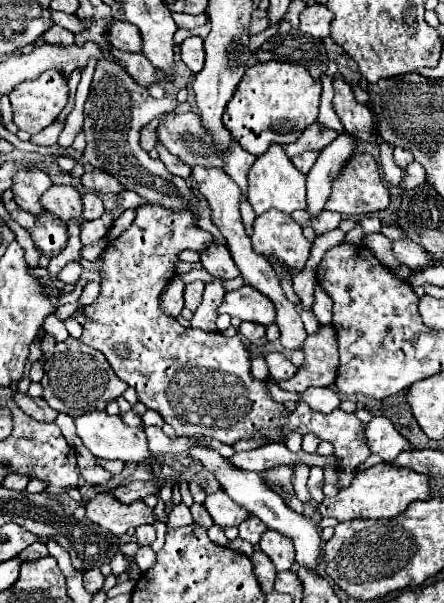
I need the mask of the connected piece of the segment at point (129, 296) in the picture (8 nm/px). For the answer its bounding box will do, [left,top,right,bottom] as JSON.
[79,204,371,488]

